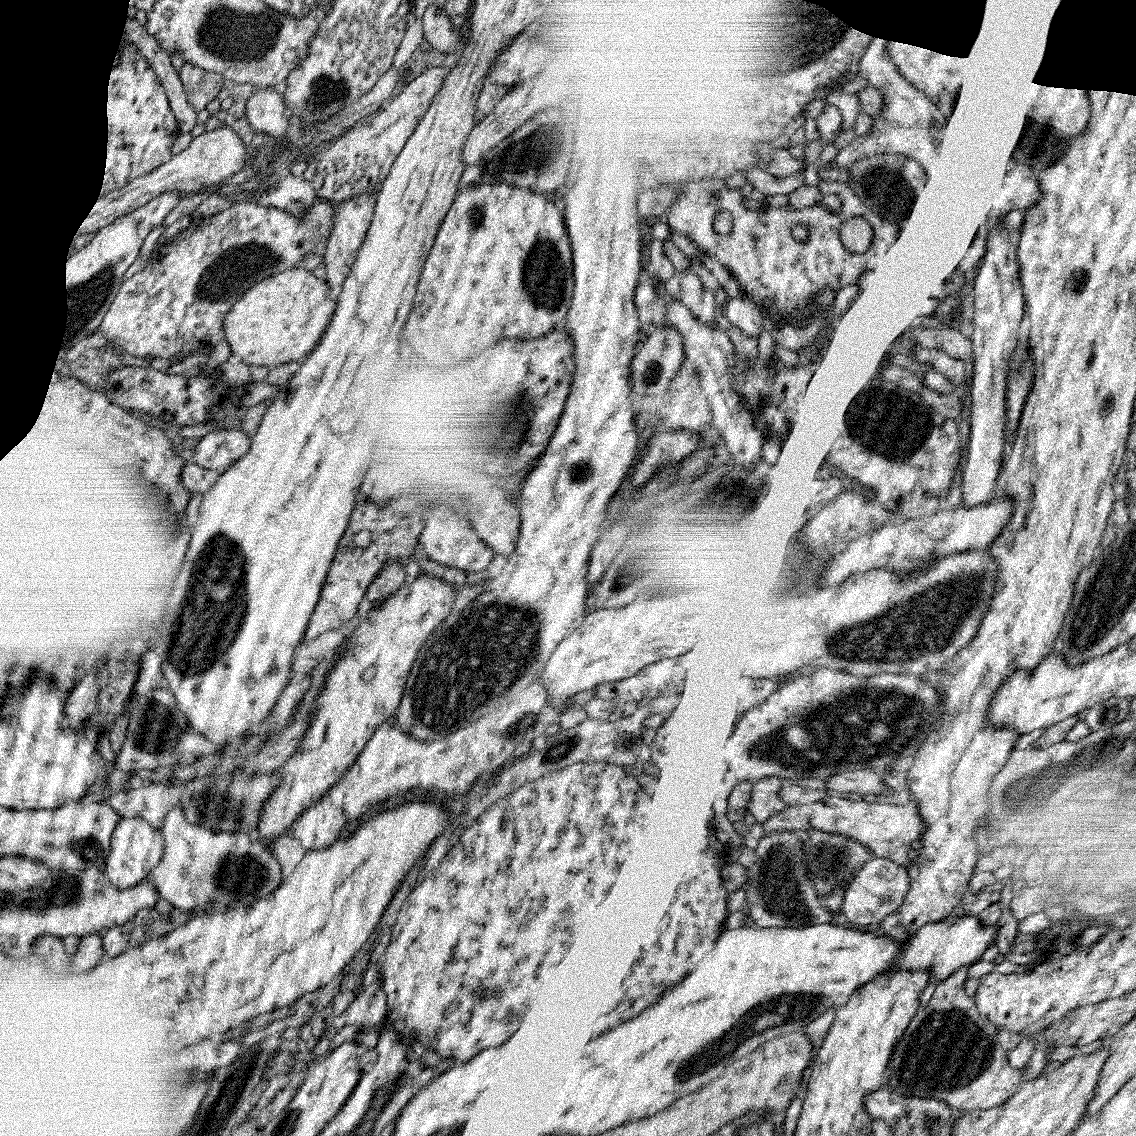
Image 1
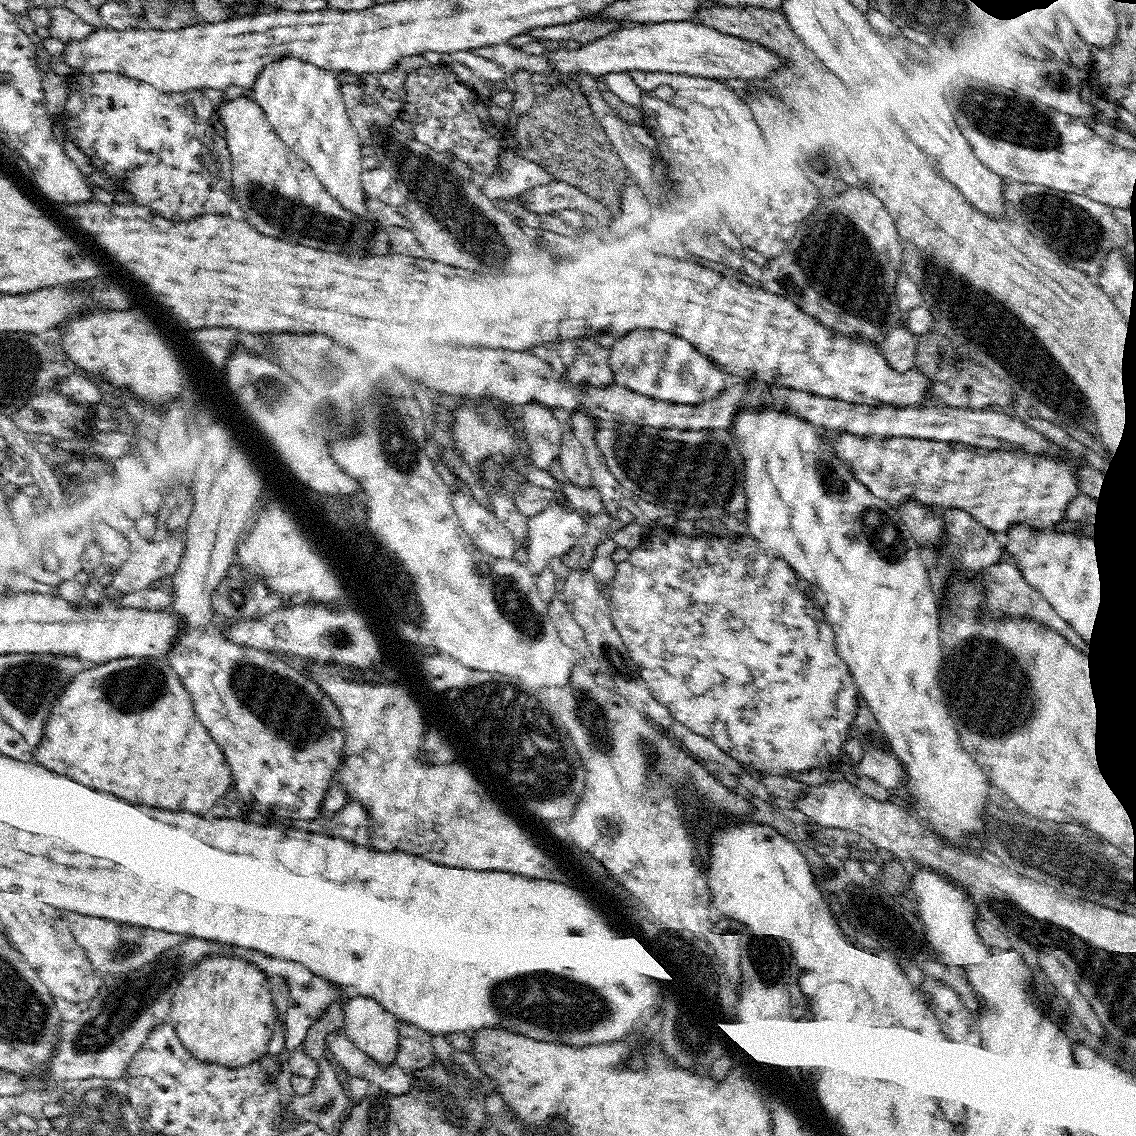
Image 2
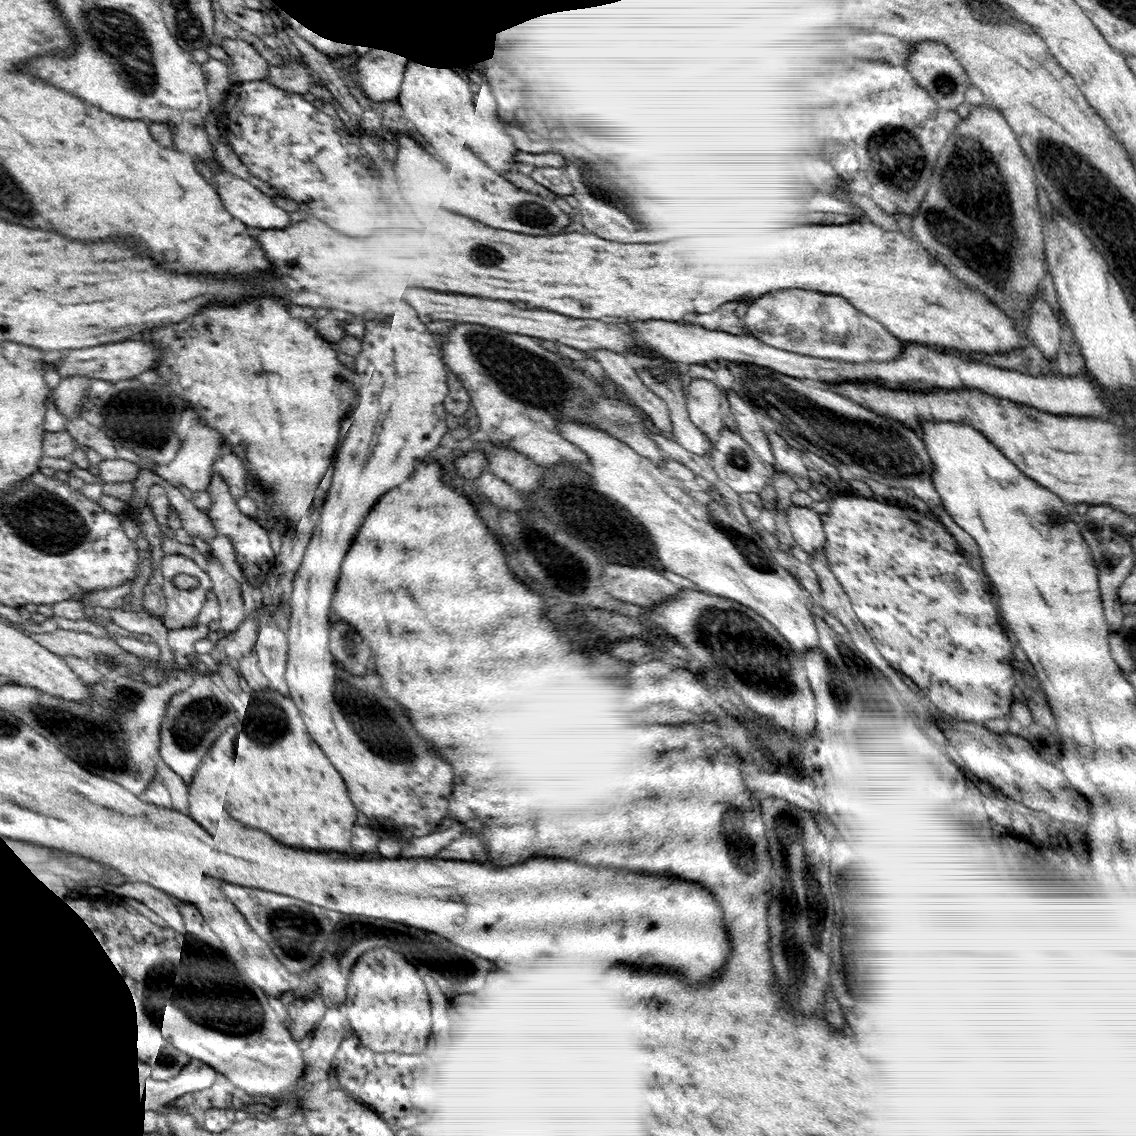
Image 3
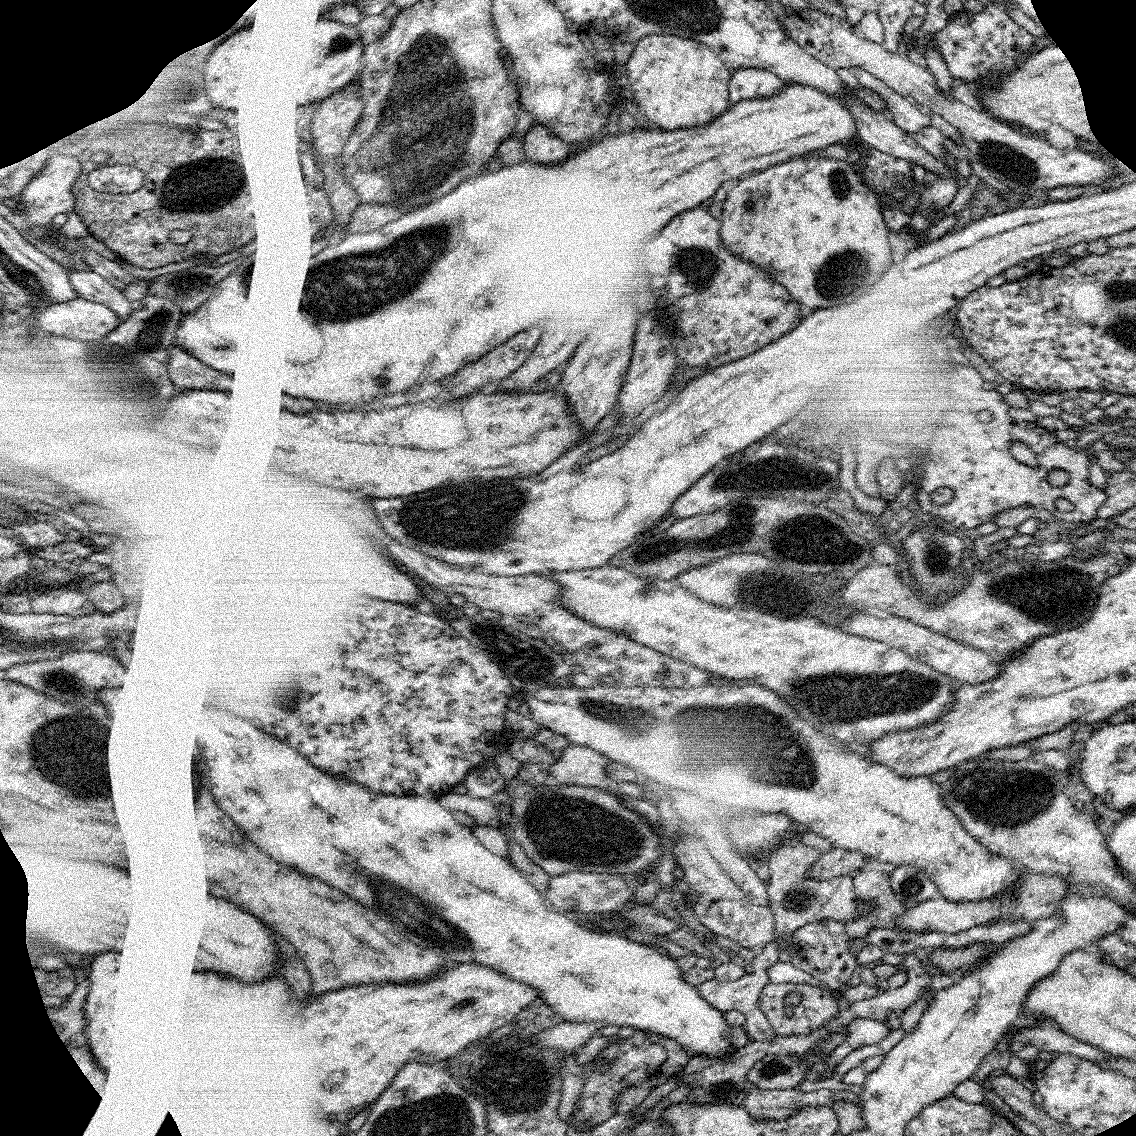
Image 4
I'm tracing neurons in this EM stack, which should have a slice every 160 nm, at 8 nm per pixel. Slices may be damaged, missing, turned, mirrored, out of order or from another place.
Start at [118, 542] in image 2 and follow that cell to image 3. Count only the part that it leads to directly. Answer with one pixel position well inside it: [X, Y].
[232, 613]

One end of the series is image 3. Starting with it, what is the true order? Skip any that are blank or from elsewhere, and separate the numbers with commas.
3, 2, 1, 4

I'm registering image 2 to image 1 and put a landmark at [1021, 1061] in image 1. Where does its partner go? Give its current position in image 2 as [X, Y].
[857, 191]

